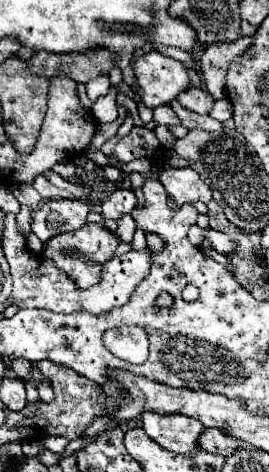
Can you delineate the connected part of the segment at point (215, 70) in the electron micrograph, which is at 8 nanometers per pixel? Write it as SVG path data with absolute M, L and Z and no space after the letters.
M243 37L231 43L215 43L205 49L205 53L199 59L199 69L203 75L205 89L215 97L223 99L225 97L225 73L233 57L241 55L245 47L253 43L253 37Z

